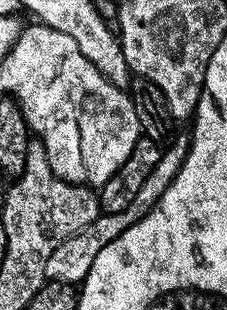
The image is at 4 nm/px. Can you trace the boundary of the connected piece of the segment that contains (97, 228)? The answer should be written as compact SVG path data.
M165 147L160 153L154 170L150 170L146 182L142 182L142 186L138 189L138 194L134 194L134 202L130 202L130 206L126 206L126 210L118 210L118 214L103 213L84 232L74 234L61 242L54 250L54 254L50 254L50 258L46 258L45 277L48 280L57 280L63 284L73 286L84 281L88 268L94 266L94 258L98 258L98 250L102 250L102 246L114 242L114 238L118 238L118 234L130 230L130 226L134 226L134 222L138 222L143 216L147 216L154 205L162 198L165 190L176 181L176 175L184 161L184 153L185 149L183 147Z

